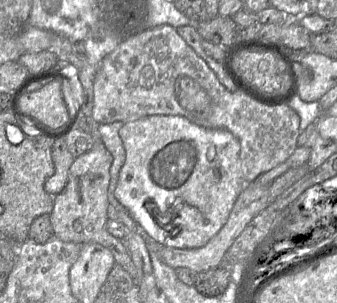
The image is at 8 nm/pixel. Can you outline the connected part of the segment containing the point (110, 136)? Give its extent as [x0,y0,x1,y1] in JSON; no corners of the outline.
[98,121,127,210]

